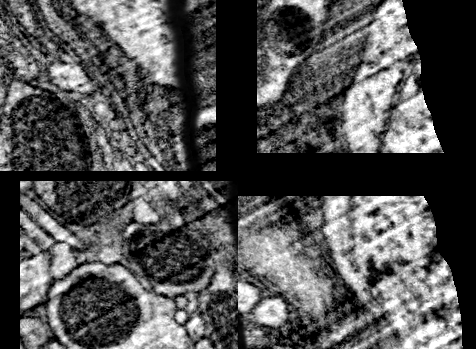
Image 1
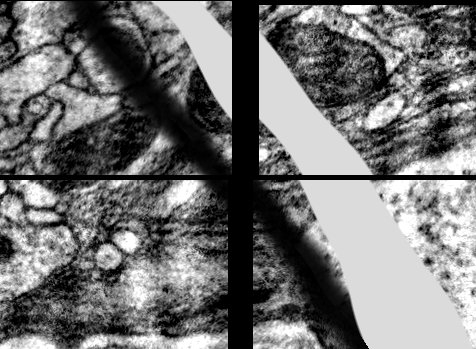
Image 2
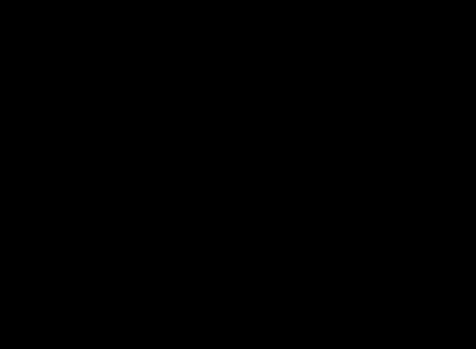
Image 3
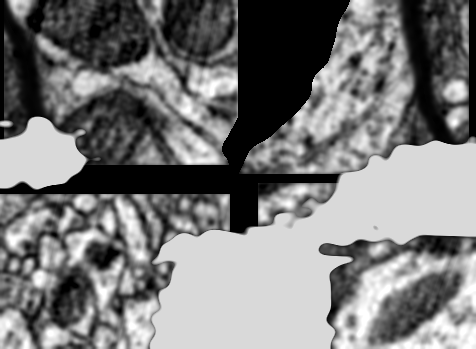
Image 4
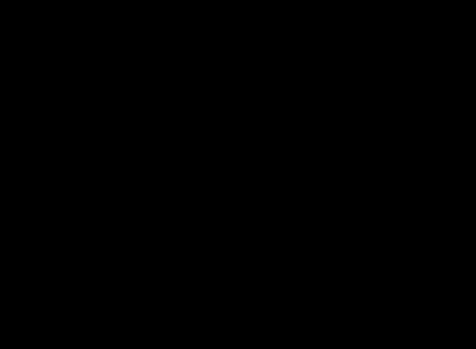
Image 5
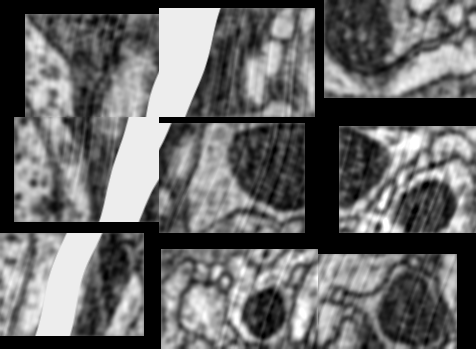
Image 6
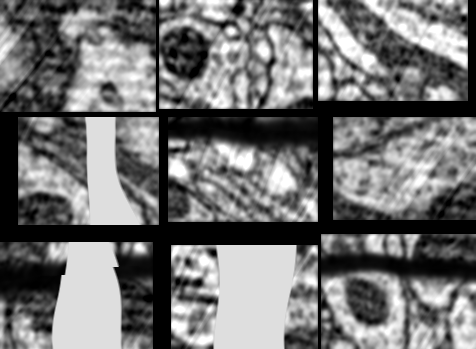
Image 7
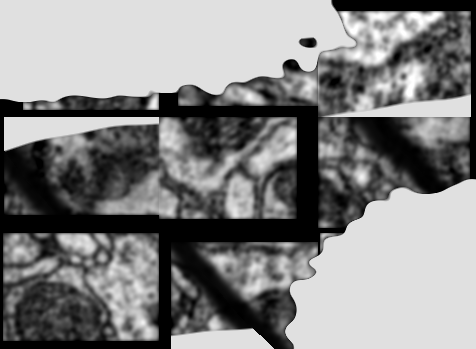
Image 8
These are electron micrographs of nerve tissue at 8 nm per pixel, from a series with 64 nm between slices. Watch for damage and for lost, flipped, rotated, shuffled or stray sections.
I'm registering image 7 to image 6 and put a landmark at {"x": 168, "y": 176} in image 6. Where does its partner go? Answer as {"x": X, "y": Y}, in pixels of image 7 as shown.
{"x": 55, "y": 136}

